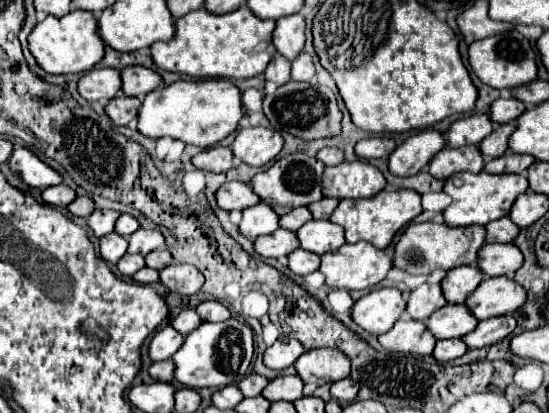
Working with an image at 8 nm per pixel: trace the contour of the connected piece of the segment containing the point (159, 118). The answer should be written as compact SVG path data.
M178 80L170 86L164 86L160 92L150 92L142 100L138 110L138 132L148 138L170 136L182 140L184 144L194 144L200 148L210 148L232 134L242 118L242 102L240 90L230 80Z

